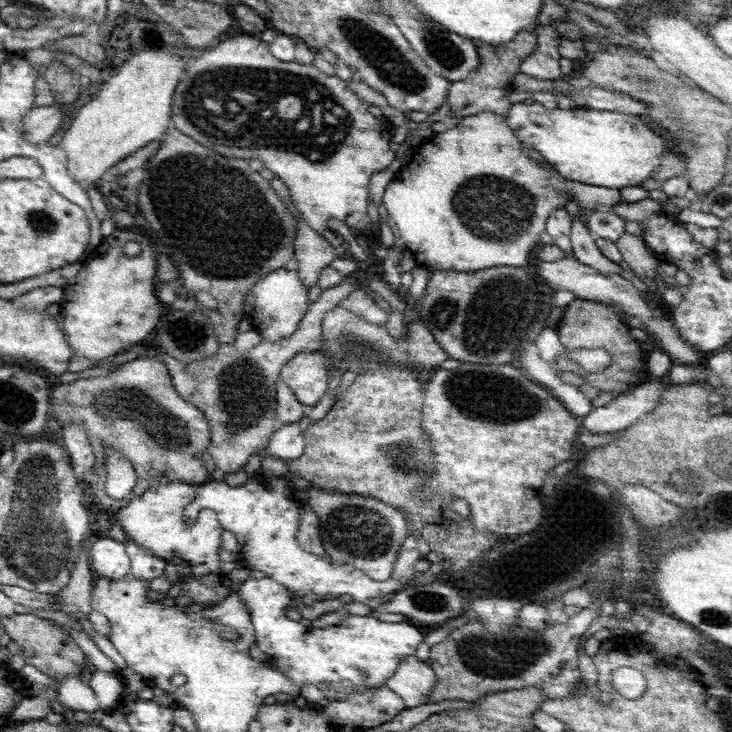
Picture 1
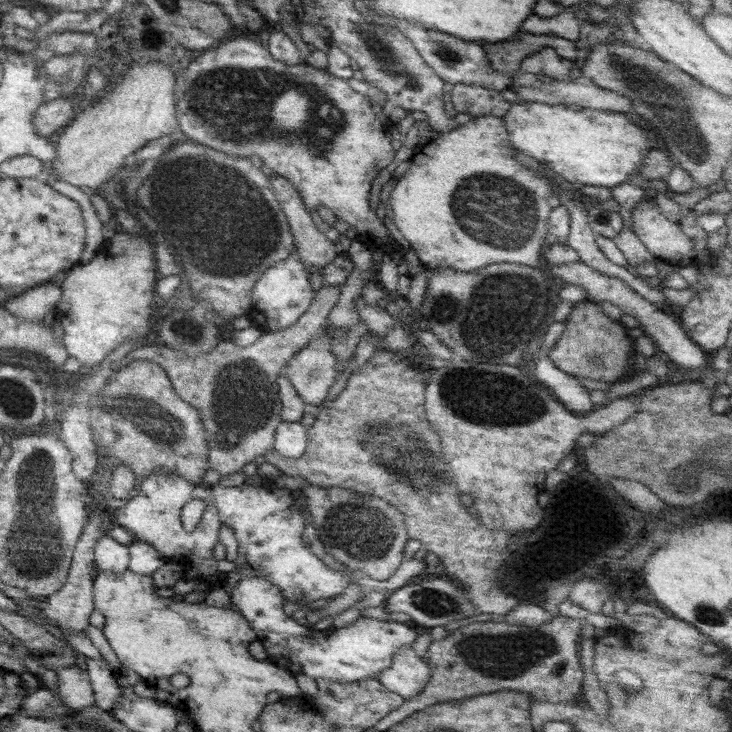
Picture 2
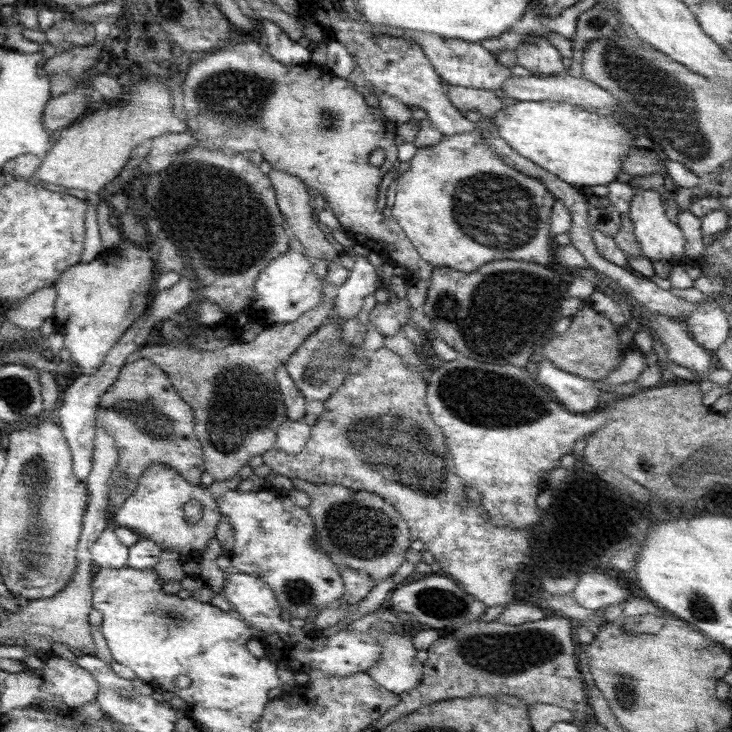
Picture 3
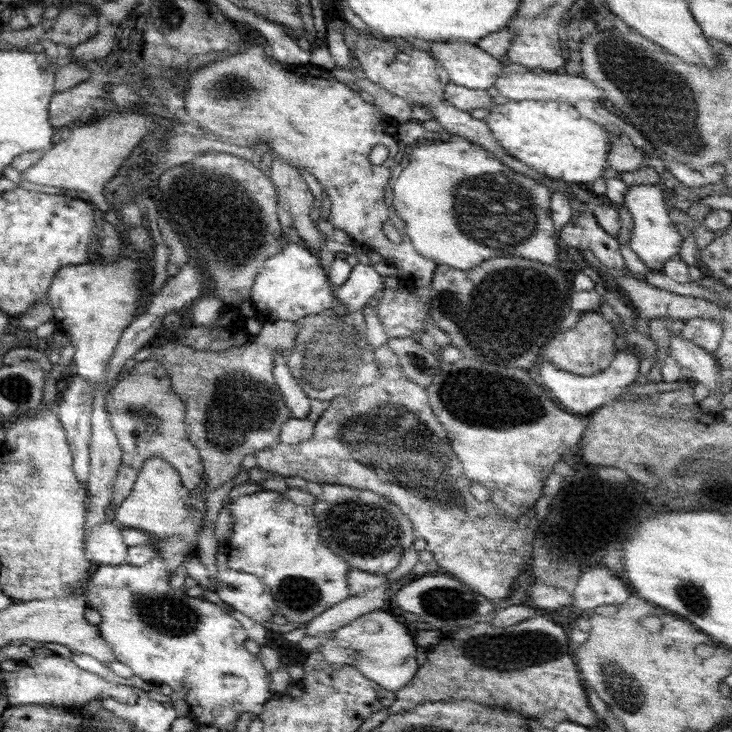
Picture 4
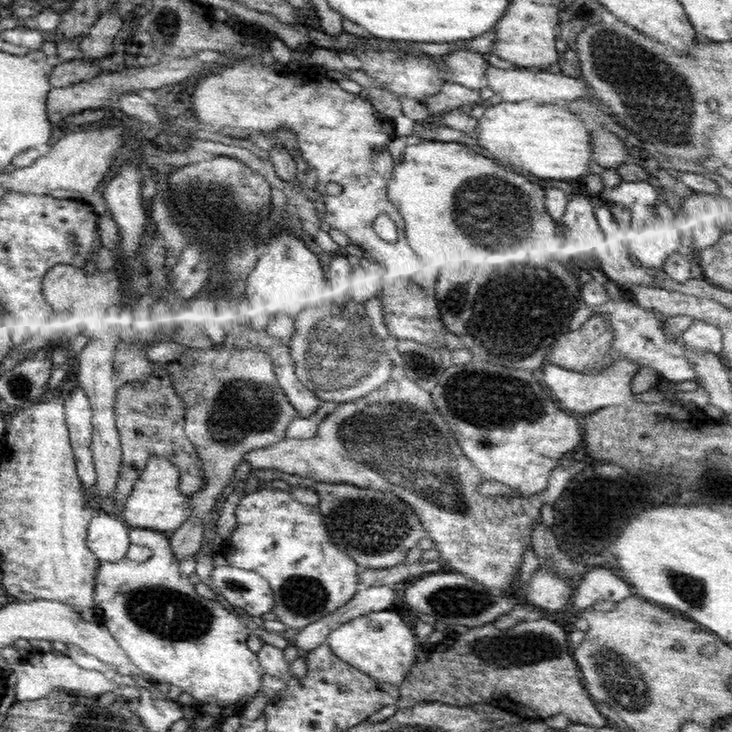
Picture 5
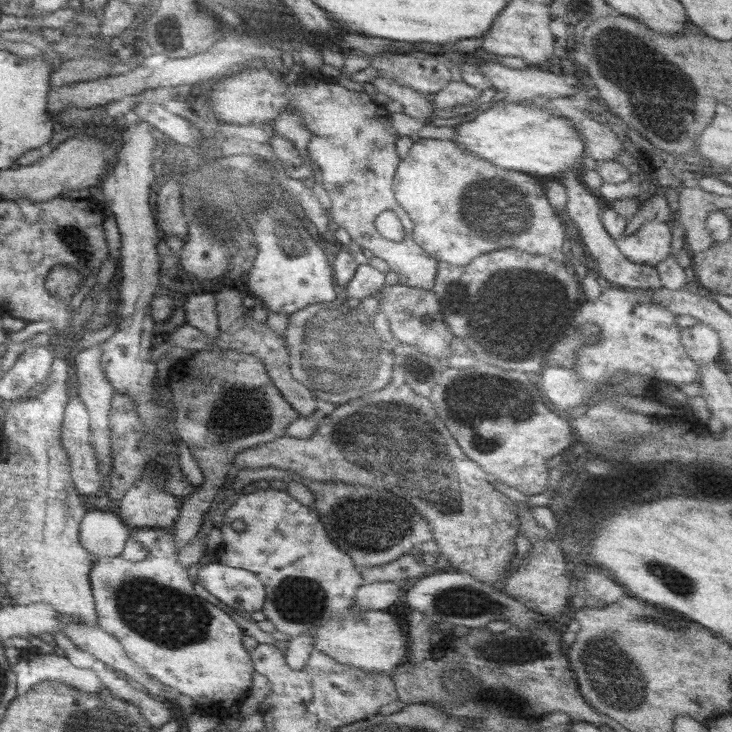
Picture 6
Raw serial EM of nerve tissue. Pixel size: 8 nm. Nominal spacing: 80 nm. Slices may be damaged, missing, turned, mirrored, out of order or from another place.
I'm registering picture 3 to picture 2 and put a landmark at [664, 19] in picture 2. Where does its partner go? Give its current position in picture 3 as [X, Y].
[664, 19]

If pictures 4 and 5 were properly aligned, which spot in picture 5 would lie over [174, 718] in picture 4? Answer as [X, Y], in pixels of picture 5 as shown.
[178, 717]

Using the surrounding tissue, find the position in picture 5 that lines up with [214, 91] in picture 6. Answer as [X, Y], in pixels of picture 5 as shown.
[210, 92]

